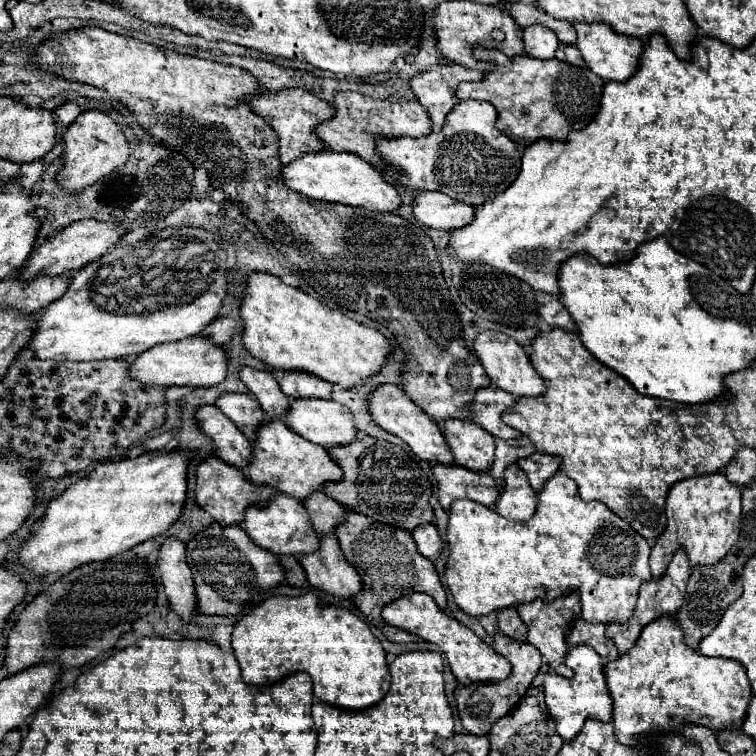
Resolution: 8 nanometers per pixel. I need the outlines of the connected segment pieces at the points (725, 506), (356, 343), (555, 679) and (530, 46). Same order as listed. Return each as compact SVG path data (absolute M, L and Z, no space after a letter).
M723 473L695 475L685 481L677 481L667 495L665 503L667 527L663 535L657 537L649 565L653 579L659 579L677 547L685 547L691 565L709 565L717 563L737 541L741 529L741 487L727 481Z
M249 273L239 315L243 321L243 345L253 357L261 359L273 369L307 371L325 381L339 383L345 389L361 385L369 375L377 373L389 353L389 343L379 331L357 323L355 319L349 319L347 315L323 305L297 287L285 285L279 277L271 273Z
M577 645L577 647L569 647L567 651L567 667L573 669L573 677L561 677L553 671L543 675L543 693L545 693L545 703L547 709L551 713L551 717L557 723L557 733L565 739L571 741L583 727L585 719L597 719L597 721L609 721L611 719L611 711L613 711L613 701L609 697L609 689L605 683L605 675L603 675L603 667L605 667L605 659L601 659L601 655L597 655L597 651L593 651L593 647L589 645Z
M529 25L523 29L525 53L537 59L551 59L559 47L557 35L543 25Z

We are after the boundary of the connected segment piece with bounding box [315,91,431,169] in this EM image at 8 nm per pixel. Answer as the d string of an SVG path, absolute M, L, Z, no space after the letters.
M337 91L333 95L333 107L335 107L335 115L315 127L317 137L325 143L327 149L357 153L365 161L373 163L377 169L383 169L385 163L379 159L379 155L375 151L375 139L373 139L375 135L423 137L423 135L431 133L431 119L417 101L395 103L389 99L373 99L373 97L355 93L355 91Z

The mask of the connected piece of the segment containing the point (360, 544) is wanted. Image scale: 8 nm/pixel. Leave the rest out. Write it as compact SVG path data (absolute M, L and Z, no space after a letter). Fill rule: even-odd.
M347 509L345 511L345 521L335 527L335 537L339 539L339 545L341 545L341 551L343 551L345 559L357 569L357 573L361 575L361 581L363 581L363 589L353 597L353 603L359 607L359 611L375 627L379 627L383 631L383 635L389 641L393 641L393 643L411 643L415 639L411 633L385 623L385 619L381 617L381 609L389 601L421 591L421 593L431 595L441 609L447 607L445 589L439 581L439 575L437 575L431 559L425 559L417 551L415 541L413 541L409 531L401 531L399 527L393 529L389 525L383 525L383 523L377 523L377 521L369 519L367 515L359 515L357 511Z

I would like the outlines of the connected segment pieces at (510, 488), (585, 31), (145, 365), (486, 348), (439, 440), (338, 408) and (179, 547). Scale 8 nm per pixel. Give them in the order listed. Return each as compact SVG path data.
M511 465L505 469L503 481L503 491L497 497L495 511L507 519L527 521L537 507L537 493L531 489L527 475L517 465Z
M575 23L575 31L577 31L579 53L583 55L587 67L603 81L625 81L635 73L643 49L641 39L619 35L607 23Z
M181 339L181 343L165 343L145 351L145 355L129 361L129 375L143 385L161 385L161 387L211 387L219 385L227 375L227 357L225 351L207 339Z
M481 331L475 341L473 341L473 349L477 359L481 361L481 365L485 367L489 379L493 385L497 385L499 389L515 395L515 397L523 397L523 395L541 395L545 391L545 383L539 377L539 373L531 367L529 361L529 353L525 347L521 347L515 339L507 337L501 331Z
M385 383L385 385L377 385L369 397L367 397L367 405L369 405L369 415L371 419L385 431L397 435L399 439L403 439L411 451L423 459L423 461L435 461L435 463L453 463L453 455L451 455L451 449L439 429L439 425L429 419L429 415L425 415L421 411L421 407L417 407L407 395L405 391L399 387L399 385L391 385L391 383Z
M293 399L287 415L283 417L283 421L301 437L305 437L307 441L321 445L325 449L335 447L335 445L349 445L355 439L355 425L353 425L353 415L351 411L331 399Z
M167 537L159 549L157 569L165 587L165 595L185 621L195 615L193 575L185 561L185 543L177 537Z

